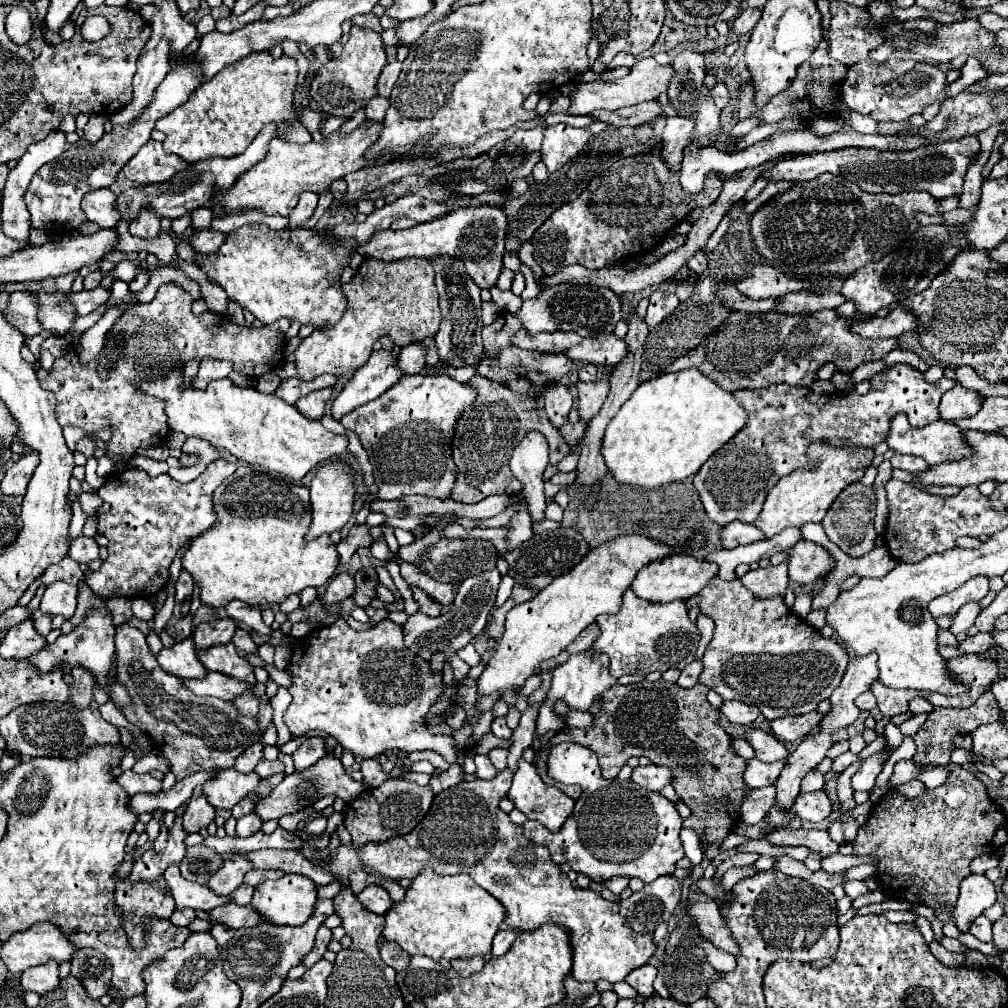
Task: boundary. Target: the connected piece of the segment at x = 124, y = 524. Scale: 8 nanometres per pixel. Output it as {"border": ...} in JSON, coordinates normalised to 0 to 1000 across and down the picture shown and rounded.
{"border":[[[215,455],[188,479],[178,479],[168,471],[150,473],[140,465],[112,467],[96,487],[102,501],[96,505],[96,527],[108,535],[108,553],[98,566],[86,566],[84,576],[96,592],[150,592],[164,584],[168,561],[176,547],[193,531],[213,519],[211,489],[235,461]]]}

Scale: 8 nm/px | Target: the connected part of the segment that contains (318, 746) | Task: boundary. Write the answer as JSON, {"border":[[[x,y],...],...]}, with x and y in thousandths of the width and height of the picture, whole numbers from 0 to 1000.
{"border":[[[309,731],[305,733],[289,751],[293,755],[293,765],[301,765],[309,759],[313,759],[318,751],[322,751],[324,747],[324,739],[320,735],[320,731]]]}

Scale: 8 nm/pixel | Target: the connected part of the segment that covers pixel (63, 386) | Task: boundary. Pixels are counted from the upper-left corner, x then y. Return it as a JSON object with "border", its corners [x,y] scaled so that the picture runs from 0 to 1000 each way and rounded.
{"border":[[[164,281],[158,285],[156,293],[152,299],[142,301],[142,303],[132,303],[126,309],[122,309],[122,313],[116,316],[116,320],[112,322],[110,332],[106,334],[108,338],[118,338],[118,358],[112,360],[106,376],[98,376],[96,370],[96,360],[100,356],[100,352],[86,360],[80,362],[78,360],[78,352],[74,346],[68,346],[64,352],[61,352],[59,356],[55,356],[53,366],[49,368],[49,372],[41,378],[41,384],[49,386],[55,390],[57,396],[57,418],[61,424],[72,422],[72,424],[80,424],[84,428],[94,428],[98,424],[110,422],[112,424],[112,434],[106,438],[106,451],[110,455],[118,457],[126,457],[134,451],[134,447],[138,443],[152,443],[152,441],[162,441],[168,430],[168,422],[166,422],[166,412],[164,412],[164,404],[160,400],[160,396],[154,396],[152,392],[146,392],[142,388],[138,388],[138,382],[144,376],[160,376],[166,374],[170,368],[176,368],[180,364],[184,364],[184,360],[188,356],[201,356],[203,352],[209,356],[225,356],[231,358],[231,368],[241,370],[245,374],[259,374],[261,370],[269,368],[271,364],[275,364],[281,356],[281,342],[283,342],[283,328],[287,326],[287,316],[277,316],[269,322],[261,322],[261,324],[239,324],[235,320],[231,320],[225,313],[215,313],[209,309],[203,309],[199,313],[191,313],[189,311],[189,299],[191,295],[188,291],[184,291],[178,283],[174,281]]]}

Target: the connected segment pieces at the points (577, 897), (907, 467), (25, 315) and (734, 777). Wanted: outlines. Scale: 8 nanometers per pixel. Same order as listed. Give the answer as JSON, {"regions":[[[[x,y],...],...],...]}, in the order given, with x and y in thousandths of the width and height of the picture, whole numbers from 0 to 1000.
{"regions":[[[[539,668],[539,680],[525,691],[525,701],[523,705],[517,709],[515,721],[509,727],[509,741],[505,743],[505,751],[503,751],[503,763],[497,765],[491,773],[487,775],[479,775],[479,773],[471,773],[471,775],[457,775],[451,781],[445,781],[438,787],[432,789],[428,805],[420,811],[420,814],[404,828],[398,830],[388,830],[380,836],[362,836],[360,840],[350,840],[350,836],[342,838],[338,836],[332,842],[332,848],[324,848],[320,850],[318,844],[314,840],[311,840],[309,834],[299,832],[299,840],[295,844],[301,844],[301,848],[305,848],[305,852],[309,852],[311,856],[316,856],[316,860],[324,860],[324,864],[328,864],[330,868],[336,868],[336,872],[344,872],[348,864],[352,862],[368,862],[378,866],[384,872],[410,872],[418,862],[428,860],[434,868],[451,868],[451,866],[463,866],[465,870],[469,870],[469,874],[473,878],[477,878],[481,884],[485,884],[503,904],[501,910],[501,918],[515,922],[515,924],[526,924],[541,918],[541,916],[549,916],[549,918],[557,918],[559,922],[564,924],[564,934],[566,934],[566,943],[568,943],[568,961],[566,967],[572,973],[588,973],[592,975],[594,971],[602,971],[604,975],[614,975],[620,973],[620,969],[630,961],[640,957],[648,943],[648,928],[646,926],[628,926],[626,920],[616,912],[614,908],[614,896],[612,894],[602,894],[598,892],[594,886],[584,884],[584,882],[570,882],[564,874],[564,870],[555,862],[555,858],[551,858],[545,850],[545,844],[529,834],[525,834],[523,830],[519,830],[517,820],[509,818],[505,814],[505,809],[499,807],[495,803],[495,795],[499,793],[499,789],[503,787],[503,783],[507,781],[507,765],[511,765],[513,755],[517,753],[517,747],[529,737],[531,733],[531,713],[533,713],[533,705],[541,693],[541,688],[547,680],[547,668]]],[[[886,449],[886,453],[884,453],[884,463],[892,463],[892,465],[896,465],[896,467],[906,469],[906,467],[916,467],[920,461],[918,461],[918,457],[912,455],[912,453]]],[[[17,289],[9,293],[9,307],[7,307],[7,318],[17,324],[25,334],[33,334],[43,328],[35,316],[35,293],[31,289]]],[[[658,674],[650,678],[636,676],[628,680],[612,678],[594,693],[590,693],[586,701],[590,711],[586,723],[563,721],[539,739],[533,765],[539,769],[545,743],[559,735],[568,735],[590,745],[596,759],[596,769],[600,773],[610,773],[624,751],[640,749],[646,753],[646,757],[660,759],[670,769],[670,777],[666,779],[676,795],[686,803],[686,811],[678,814],[678,820],[684,820],[691,826],[697,838],[697,848],[707,852],[715,844],[717,832],[729,822],[735,795],[745,781],[737,777],[741,755],[725,745],[723,729],[719,729],[711,719],[711,703],[699,693],[701,686],[703,684],[693,678],[686,684],[676,684],[670,678],[662,678]]]]}

